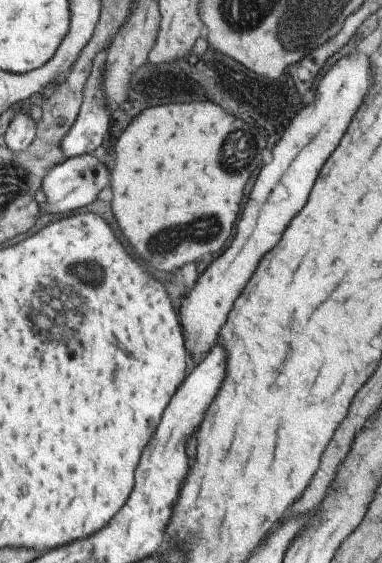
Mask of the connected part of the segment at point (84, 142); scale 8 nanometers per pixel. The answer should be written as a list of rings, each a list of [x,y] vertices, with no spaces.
[[[103,47],[93,63],[91,63],[91,69],[89,69],[89,75],[87,75],[86,81],[83,85],[82,102],[77,114],[77,119],[73,121],[71,129],[67,131],[67,135],[61,139],[61,151],[65,158],[77,157],[91,153],[101,145],[103,137],[105,137],[105,131],[107,131],[107,123],[109,123],[109,111],[105,109],[105,99],[103,99],[103,89],[101,89],[101,73],[103,73],[103,65],[105,65],[105,55],[107,55],[107,47]]]

